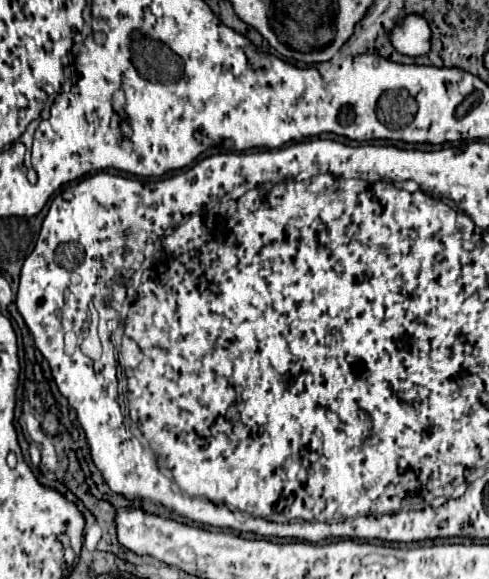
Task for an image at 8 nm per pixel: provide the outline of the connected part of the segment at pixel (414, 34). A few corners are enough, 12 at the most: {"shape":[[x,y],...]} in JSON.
{"shape":[[411,16],[395,26],[397,52],[423,56],[431,30],[425,18]]}

